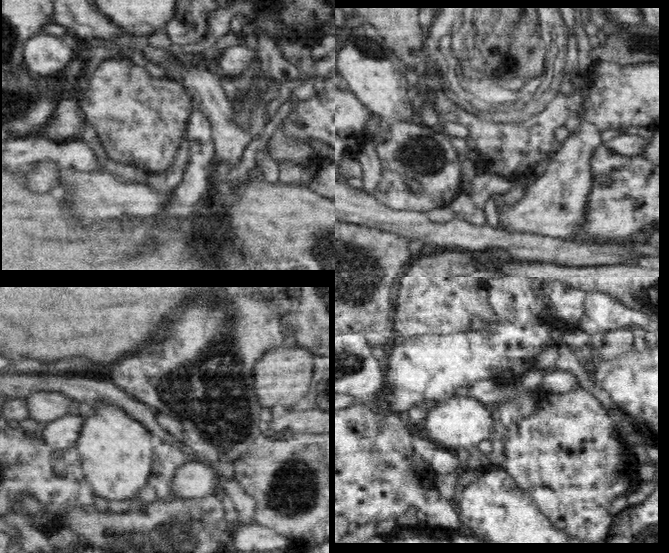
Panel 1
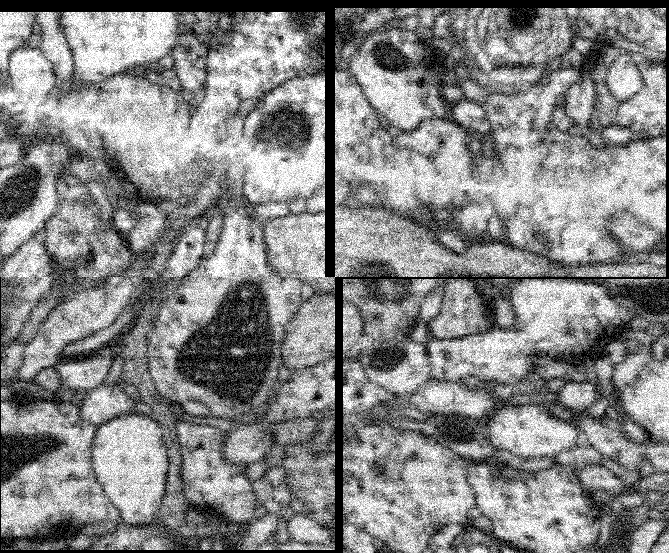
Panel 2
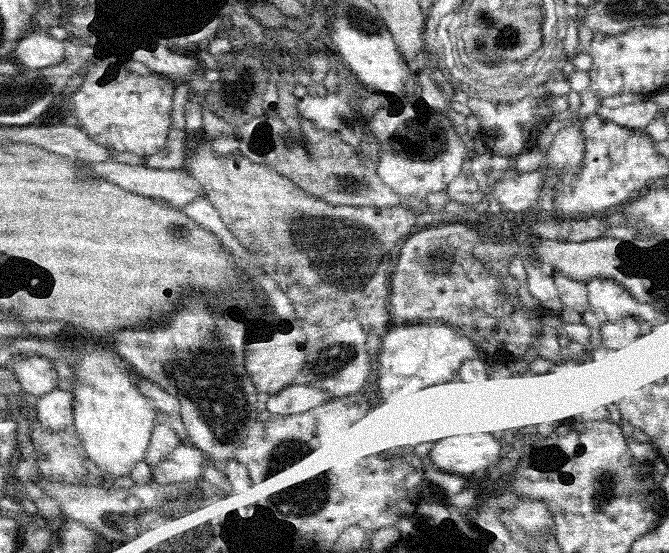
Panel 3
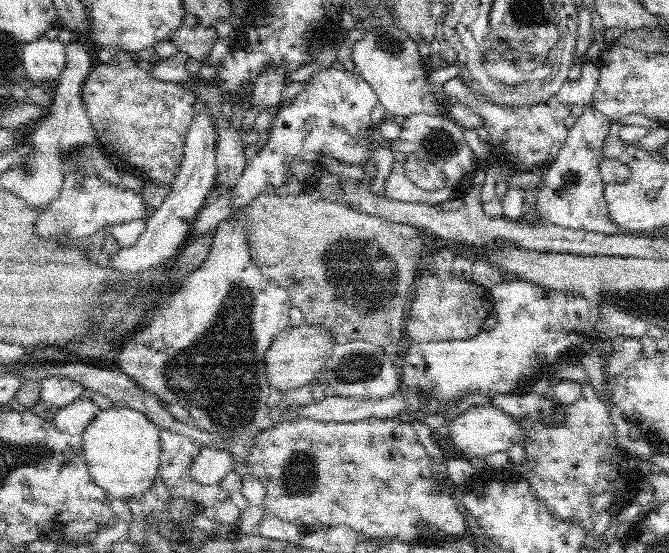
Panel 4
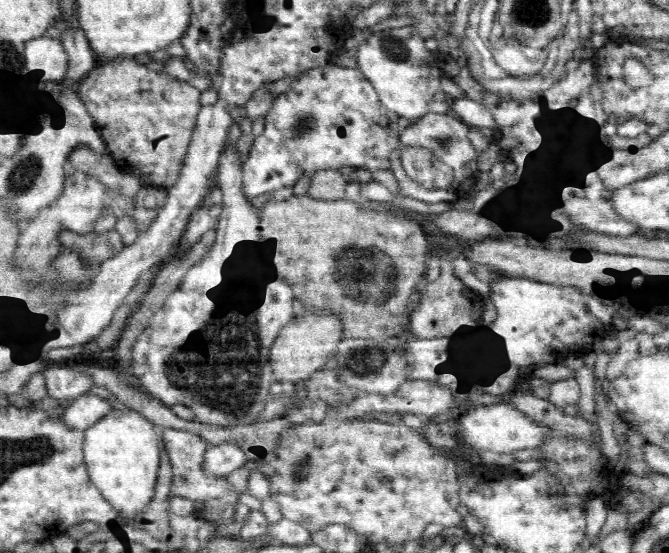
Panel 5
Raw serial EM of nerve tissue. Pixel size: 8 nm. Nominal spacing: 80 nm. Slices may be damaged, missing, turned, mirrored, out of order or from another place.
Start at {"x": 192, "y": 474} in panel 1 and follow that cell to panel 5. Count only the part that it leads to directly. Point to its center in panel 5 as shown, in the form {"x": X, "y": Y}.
{"x": 220, "y": 460}

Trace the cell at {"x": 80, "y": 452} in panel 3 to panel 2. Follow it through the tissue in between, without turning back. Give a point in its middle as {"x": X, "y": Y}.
{"x": 25, "y": 472}

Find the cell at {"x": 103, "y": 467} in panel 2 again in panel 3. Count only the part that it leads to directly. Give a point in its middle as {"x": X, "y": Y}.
{"x": 114, "y": 421}

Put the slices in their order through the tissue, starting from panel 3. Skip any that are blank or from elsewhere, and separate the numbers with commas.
3, 1, 4, 5, 2

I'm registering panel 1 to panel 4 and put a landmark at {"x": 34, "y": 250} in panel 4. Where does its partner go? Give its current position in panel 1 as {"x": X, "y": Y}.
{"x": 35, "y": 243}

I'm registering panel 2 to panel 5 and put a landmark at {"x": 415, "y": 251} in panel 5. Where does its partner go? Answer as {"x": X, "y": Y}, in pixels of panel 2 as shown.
{"x": 419, "y": 259}

